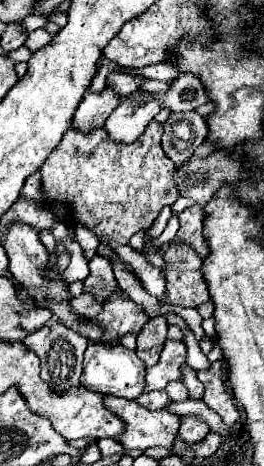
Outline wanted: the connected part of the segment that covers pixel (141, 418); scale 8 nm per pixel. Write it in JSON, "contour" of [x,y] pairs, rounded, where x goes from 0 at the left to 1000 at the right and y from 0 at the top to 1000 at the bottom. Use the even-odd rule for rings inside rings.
{"contour":[[[413,845],[390,850],[390,867],[473,906],[473,923],[458,927],[458,936],[436,940],[473,966],[655,957],[655,940],[686,910],[663,888],[633,880],[572,884],[557,876],[534,876],[511,858],[473,858]]]}

